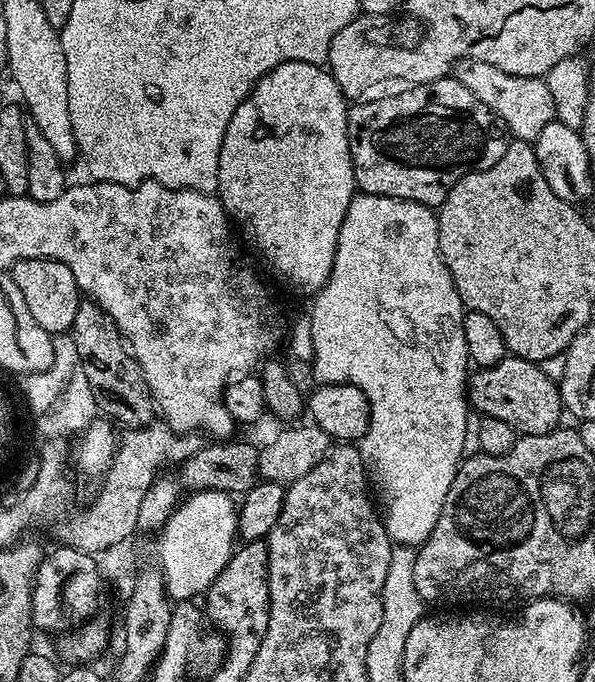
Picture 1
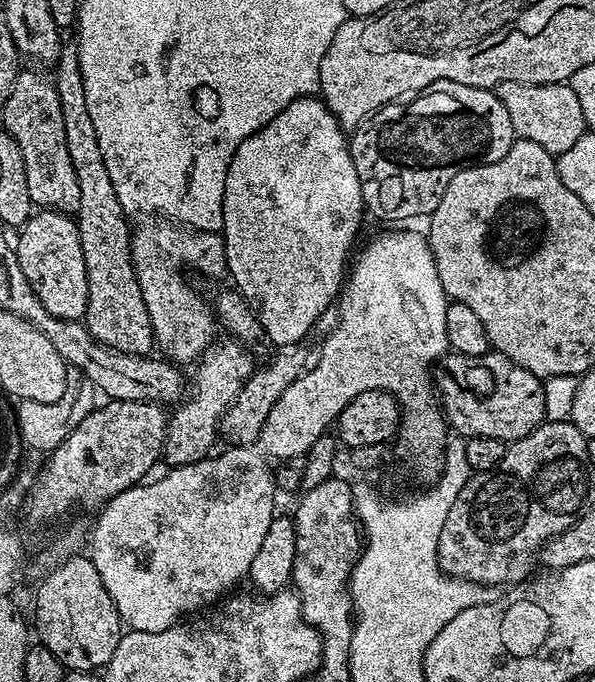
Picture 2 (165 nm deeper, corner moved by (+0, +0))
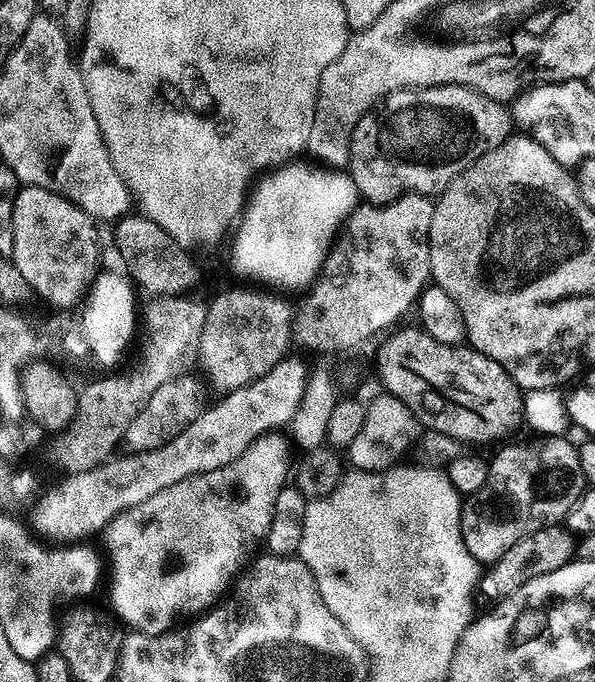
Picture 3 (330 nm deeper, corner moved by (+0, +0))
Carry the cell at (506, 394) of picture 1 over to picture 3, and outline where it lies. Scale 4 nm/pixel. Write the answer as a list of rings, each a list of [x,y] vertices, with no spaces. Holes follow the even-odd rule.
[[[401,327],[389,333],[376,352],[376,372],[389,395],[398,398],[414,414],[427,431],[438,431],[452,436],[465,445],[488,444],[506,435],[517,423],[521,423],[521,389],[486,354],[475,352],[471,346],[438,342],[424,329]]]

